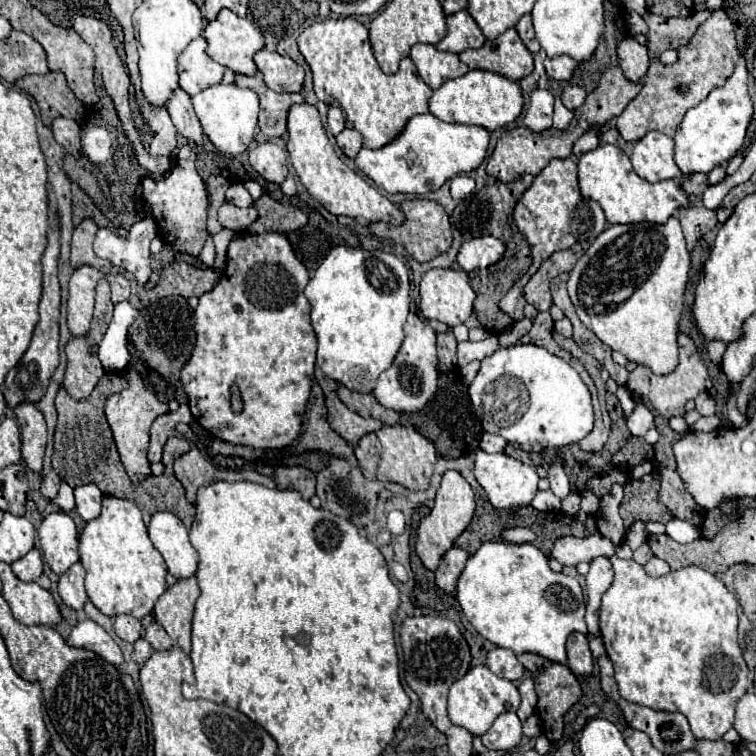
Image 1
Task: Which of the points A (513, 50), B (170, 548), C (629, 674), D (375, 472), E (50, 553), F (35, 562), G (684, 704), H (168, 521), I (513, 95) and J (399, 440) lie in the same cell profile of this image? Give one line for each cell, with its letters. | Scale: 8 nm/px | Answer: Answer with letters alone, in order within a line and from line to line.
A
B H
C G
D J
E
F
I

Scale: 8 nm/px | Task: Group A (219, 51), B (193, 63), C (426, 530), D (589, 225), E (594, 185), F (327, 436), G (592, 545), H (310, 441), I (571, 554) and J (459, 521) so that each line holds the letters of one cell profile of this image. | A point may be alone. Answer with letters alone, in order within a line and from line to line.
A
B
C J
D
E
F H
G I

